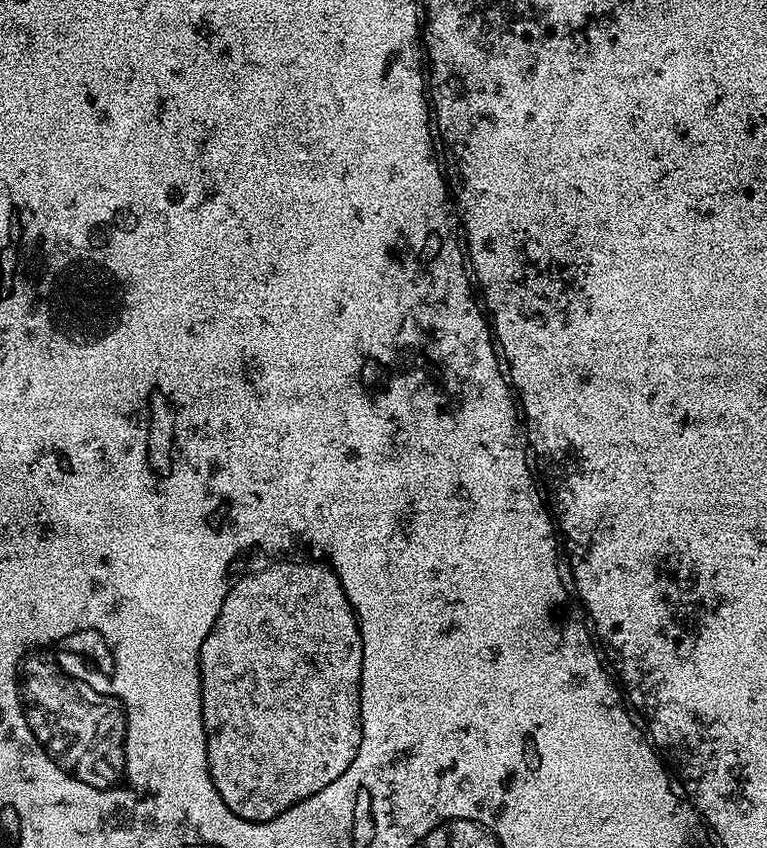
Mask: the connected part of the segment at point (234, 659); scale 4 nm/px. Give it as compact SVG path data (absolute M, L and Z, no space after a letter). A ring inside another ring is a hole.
M280 565L280 568L268 568L268 572L260 572L260 576L251 576L251 577L248 577L248 580L244 580L244 584L240 584L240 588L236 588L236 592L232 592L232 596L229 596L229 598L228 598L228 603L227 603L227 604L223 604L223 606L221 606L221 608L220 608L220 609L218 609L218 610L216 610L216 611L215 611L215 612L214 612L214 618L216 618L216 620L215 620L215 622L214 622L214 626L213 626L213 628L212 628L212 630L211 630L211 631L210 631L210 632L209 632L209 633L208 633L208 634L207 634L207 636L206 636L206 638L205 638L205 639L204 639L204 637L203 637L203 638L202 638L202 639L201 639L201 642L200 642L200 643L199 643L199 646L198 646L198 647L199 647L199 649L200 649L200 693L201 693L201 694L202 694L202 718L203 718L203 719L204 719L204 729L205 729L205 730L206 730L206 742L207 742L207 743L208 743L208 748L209 748L209 749L210 749L210 751L212 751L212 761L211 761L211 762L209 762L209 764L208 764L208 769L209 769L209 770L210 770L210 778L211 778L211 779L212 779L212 781L213 781L213 782L214 782L214 786L215 786L215 787L216 787L216 789L217 789L217 790L218 790L218 794L219 794L219 795L220 795L220 797L221 797L221 798L222 798L222 802L226 802L226 806L230 806L230 810L231 810L231 811L232 811L232 812L233 812L233 813L234 813L234 814L238 814L238 818L242 818L242 819L243 819L243 820L249 820L249 821L250 821L250 822L254 822L254 823L255 823L255 824L257 824L257 823L258 823L258 822L266 822L266 821L267 821L267 820L272 820L272 819L273 819L273 818L275 818L275 816L277 816L277 815L278 815L278 814L282 814L282 813L283 813L283 812L285 812L285 811L286 811L286 810L290 810L290 806L294 806L294 805L295 805L295 804L297 804L297 803L298 803L298 802L302 802L302 801L303 801L303 800L305 800L305 799L306 799L306 798L310 798L310 797L311 797L311 796L313 796L313 795L314 795L314 794L318 794L318 790L322 790L322 786L330 786L330 782L334 782L334 778L338 778L338 774L342 774L342 773L343 773L343 772L344 772L344 771L346 771L346 769L348 769L348 767L349 767L349 766L350 766L350 762L351 762L351 761L352 761L352 759L353 759L353 758L354 758L354 754L358 754L358 746L359 746L359 745L360 745L360 739L361 739L361 738L362 738L362 726L361 726L361 725L360 725L360 679L361 679L361 678L362 678L362 646L360 646L360 645L359 645L359 640L336 640L336 652L284 652L284 620L262 620L262 606L278 606L278 588L280 588L280 586L282 586L282 590L284 590L284 592L286 592L286 594L288 594L288 596L290 596L290 604L294 604L294 614L350 614L350 618L352 618L352 612L348 612L348 604L344 604L344 596L340 596L340 588L336 588L336 580L332 580L332 576L328 576L328 572L325 572L325 571L324 571L324 570L323 570L323 568L316 568L316 567L313 567L313 568L292 568L292 566L291 566L291 565Z

